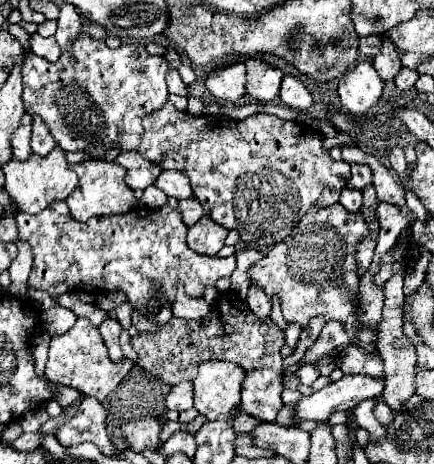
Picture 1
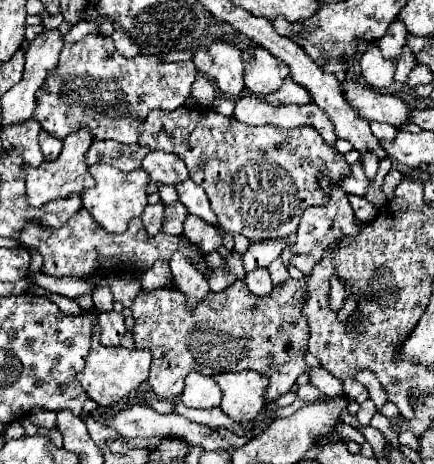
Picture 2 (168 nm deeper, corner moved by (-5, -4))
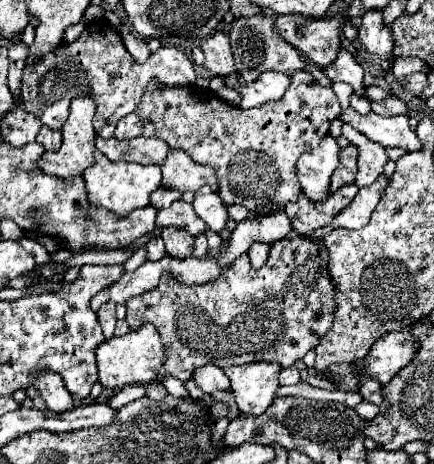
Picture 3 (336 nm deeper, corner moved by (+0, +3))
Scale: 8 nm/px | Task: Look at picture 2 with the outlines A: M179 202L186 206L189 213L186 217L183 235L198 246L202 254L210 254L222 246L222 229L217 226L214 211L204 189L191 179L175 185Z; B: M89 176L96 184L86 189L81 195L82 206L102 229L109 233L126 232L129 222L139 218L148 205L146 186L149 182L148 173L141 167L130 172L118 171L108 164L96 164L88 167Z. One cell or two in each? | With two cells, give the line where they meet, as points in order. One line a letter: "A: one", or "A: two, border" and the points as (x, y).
A: two, border (189, 215), (197, 215), (216, 224)
B: one

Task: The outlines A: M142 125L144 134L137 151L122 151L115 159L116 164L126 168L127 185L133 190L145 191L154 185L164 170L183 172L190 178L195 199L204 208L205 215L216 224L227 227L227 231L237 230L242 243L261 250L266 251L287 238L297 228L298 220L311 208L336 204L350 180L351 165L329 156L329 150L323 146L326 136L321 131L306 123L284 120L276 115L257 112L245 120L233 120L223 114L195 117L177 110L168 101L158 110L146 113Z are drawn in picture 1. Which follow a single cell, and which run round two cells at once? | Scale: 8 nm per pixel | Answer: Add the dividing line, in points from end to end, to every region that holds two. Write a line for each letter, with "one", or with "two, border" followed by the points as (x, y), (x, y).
A: two, border (137, 151), (155, 161), (164, 169)

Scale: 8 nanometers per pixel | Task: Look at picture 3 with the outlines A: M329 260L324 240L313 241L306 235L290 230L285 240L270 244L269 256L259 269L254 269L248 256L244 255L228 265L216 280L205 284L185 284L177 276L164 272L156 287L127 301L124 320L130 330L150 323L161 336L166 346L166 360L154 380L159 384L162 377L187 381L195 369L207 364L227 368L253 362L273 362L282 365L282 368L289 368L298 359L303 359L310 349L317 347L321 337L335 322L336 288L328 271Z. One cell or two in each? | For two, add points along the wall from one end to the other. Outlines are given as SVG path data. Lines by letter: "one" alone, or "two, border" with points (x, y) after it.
A: one

